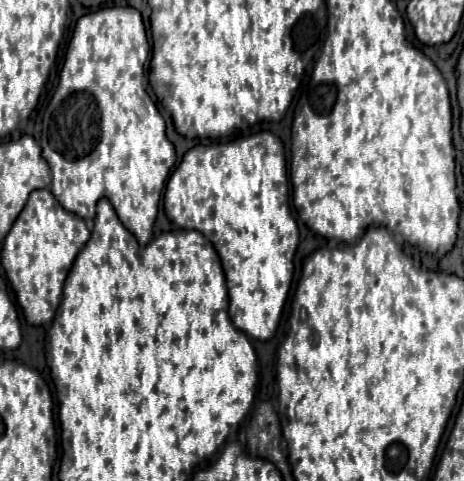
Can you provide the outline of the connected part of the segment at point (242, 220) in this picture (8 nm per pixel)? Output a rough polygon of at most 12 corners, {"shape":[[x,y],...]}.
{"shape":[[282,141],[192,147],[164,213],[216,247],[232,323],[274,337],[300,241]]}

